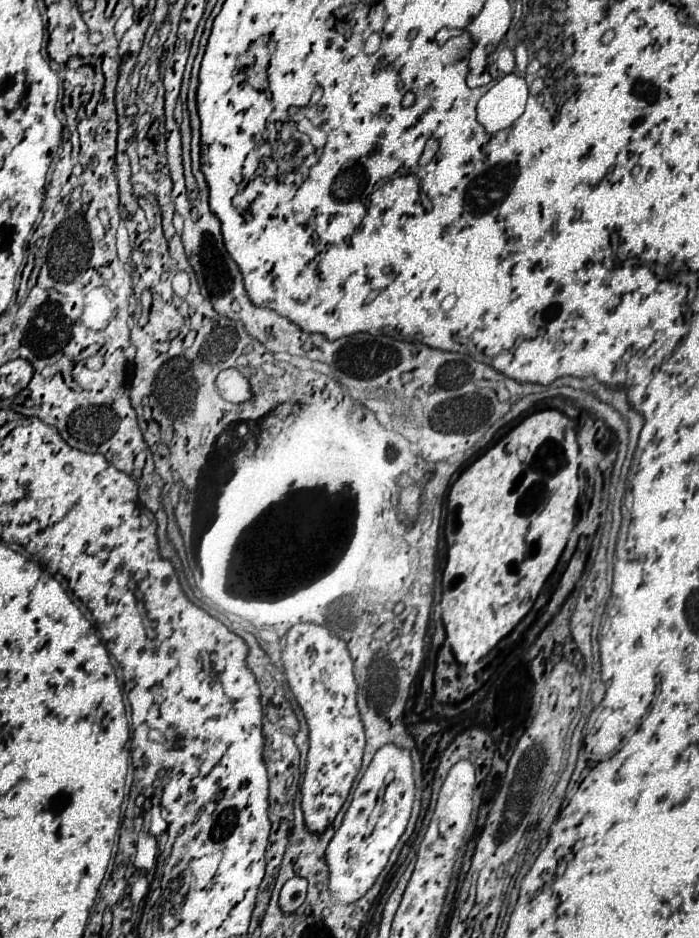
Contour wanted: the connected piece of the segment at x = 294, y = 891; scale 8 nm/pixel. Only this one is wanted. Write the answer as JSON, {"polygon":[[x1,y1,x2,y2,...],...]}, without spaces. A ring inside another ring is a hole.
{"polygon":[[293,877,289,879,283,889,281,889,281,897,279,897,279,905,281,905,281,911,285,915,289,913,295,913,303,901,307,897,307,881,303,877]]}

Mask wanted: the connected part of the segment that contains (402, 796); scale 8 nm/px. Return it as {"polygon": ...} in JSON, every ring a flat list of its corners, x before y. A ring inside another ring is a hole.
{"polygon":[[383,745,361,777,343,823,327,847,329,885,333,885,335,903,351,905,373,887,379,873,385,869,393,847,405,833,411,817,413,795,415,783,409,751,395,745]]}

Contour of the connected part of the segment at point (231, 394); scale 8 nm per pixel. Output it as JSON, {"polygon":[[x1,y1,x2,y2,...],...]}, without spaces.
{"polygon":[[225,369,217,375,217,391,229,403,243,403,251,397,249,381,237,369]]}

